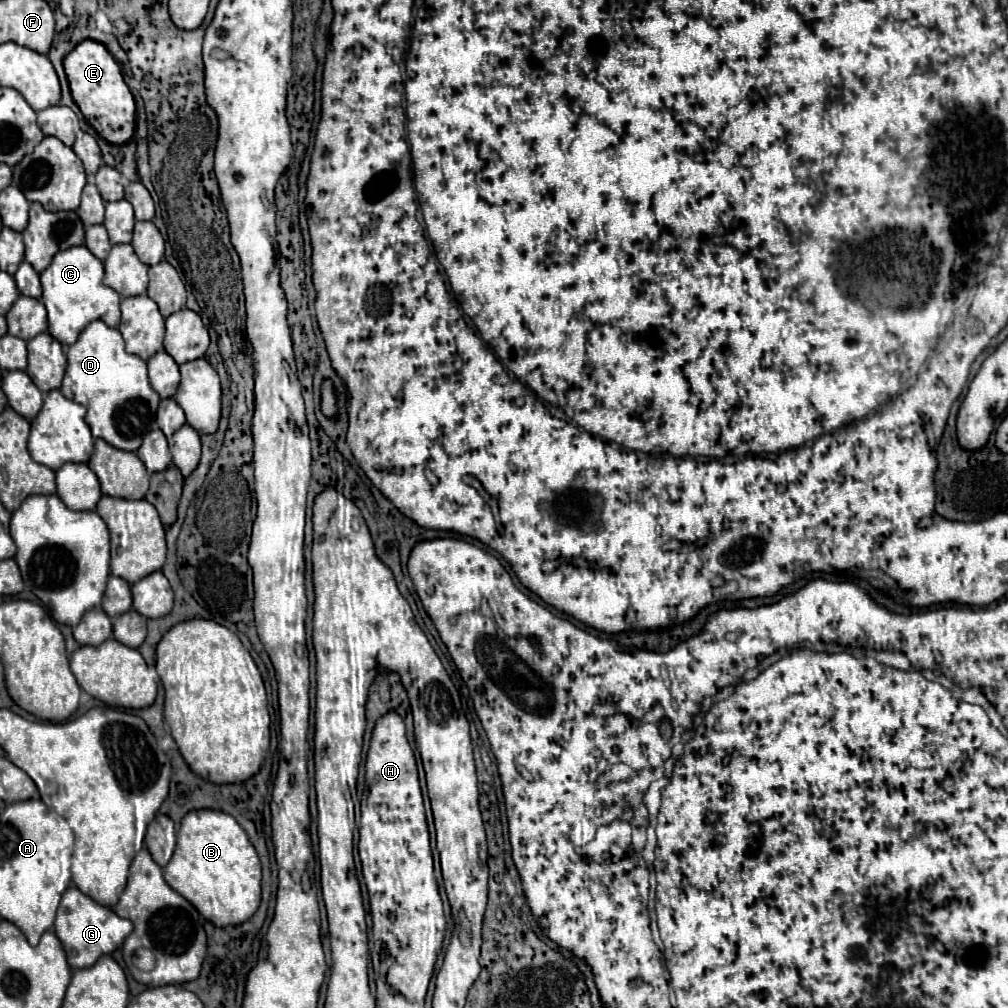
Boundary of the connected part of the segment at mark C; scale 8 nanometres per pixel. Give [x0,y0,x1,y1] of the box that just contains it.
[41,246,119,346]

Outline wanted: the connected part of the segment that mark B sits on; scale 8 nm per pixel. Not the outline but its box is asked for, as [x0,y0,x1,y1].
[163,810,261,926]

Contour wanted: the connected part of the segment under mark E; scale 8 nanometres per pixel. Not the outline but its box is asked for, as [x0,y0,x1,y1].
[65,40,135,144]

